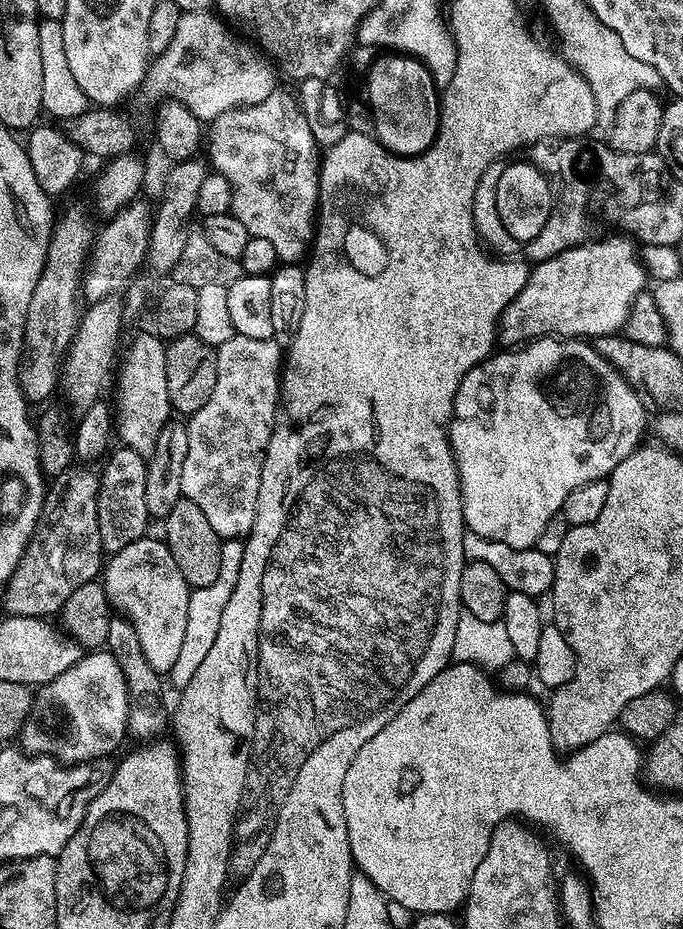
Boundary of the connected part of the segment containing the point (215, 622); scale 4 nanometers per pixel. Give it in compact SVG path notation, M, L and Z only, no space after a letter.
M239 539L224 540L220 545L220 565L218 578L205 588L193 588L188 594L188 609L186 610L186 634L182 634L182 650L174 661L174 668L167 669L166 676L172 679L176 690L182 690L190 682L194 670L202 666L202 658L210 654L210 646L214 646L214 638L220 629L222 610L234 590L234 582L238 582L238 570L244 553L243 543Z

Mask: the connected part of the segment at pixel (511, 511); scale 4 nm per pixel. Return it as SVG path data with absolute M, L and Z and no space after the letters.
M545 336L539 340L530 340L515 350L500 350L474 366L462 378L452 400L452 415L448 421L448 444L452 448L452 458L456 462L456 477L460 488L460 510L464 515L465 529L487 540L502 542L515 548L530 548L535 545L538 534L546 530L546 522L554 518L563 509L570 490L586 486L595 480L603 480L641 443L640 435L644 432L646 409L640 395L620 376L606 358L596 352L595 347L584 338L557 338Z

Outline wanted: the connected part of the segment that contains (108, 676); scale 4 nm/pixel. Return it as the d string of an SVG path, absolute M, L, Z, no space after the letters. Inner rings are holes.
M92 650L81 655L80 661L66 674L58 674L48 684L39 685L32 701L30 717L18 735L23 751L34 756L53 756L61 764L80 764L83 760L111 757L112 751L126 740L128 714L128 690L122 668L107 650Z

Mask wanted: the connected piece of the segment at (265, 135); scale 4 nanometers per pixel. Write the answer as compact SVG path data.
M274 94L270 98L266 98L257 104L251 104L245 108L235 108L234 110L226 110L226 114L222 114L219 118L211 121L206 128L206 152L208 148L208 156L206 155L207 163L210 165L211 171L215 175L224 179L224 183L228 185L232 193L231 215L234 217L235 223L243 228L249 236L257 236L264 238L266 242L270 242L270 246L274 246L277 257L284 262L296 262L309 251L312 237L314 235L314 221L318 215L318 195L320 192L320 162L322 159L321 153L316 153L316 136L312 133L310 120L307 115L304 116L299 112L301 109L295 103L291 104L288 100L279 100L279 95Z

